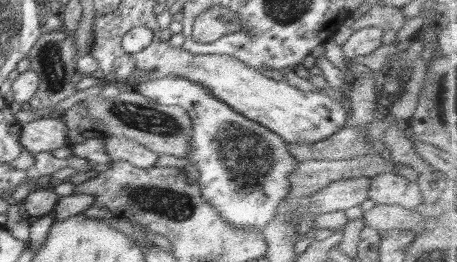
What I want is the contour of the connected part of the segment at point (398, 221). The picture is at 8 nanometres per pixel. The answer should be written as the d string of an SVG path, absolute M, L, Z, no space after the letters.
M376 204L368 211L363 211L365 226L383 230L417 229L420 230L425 218L414 210L408 210L401 206Z

